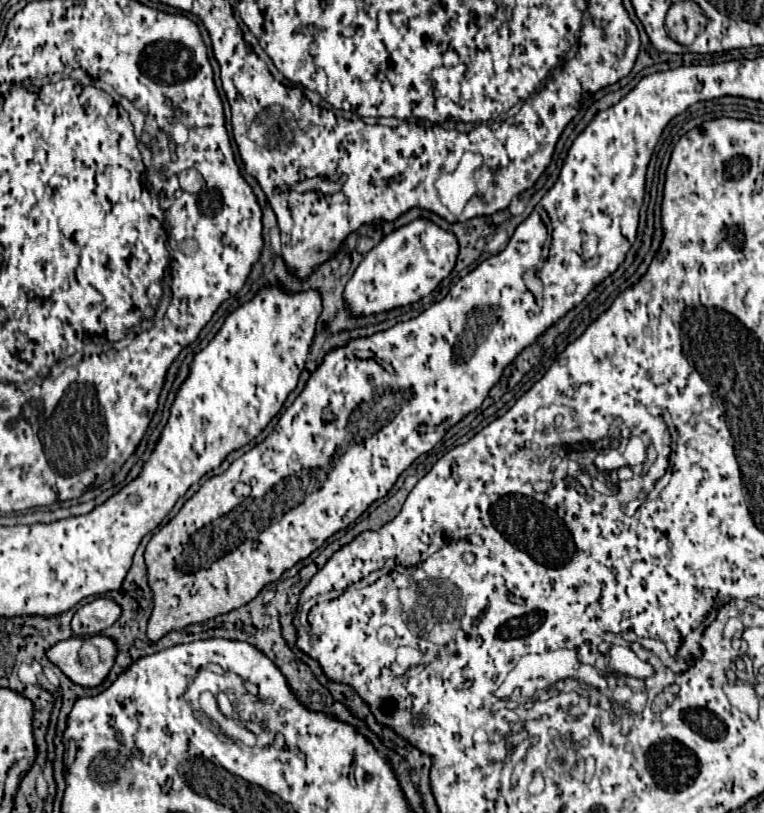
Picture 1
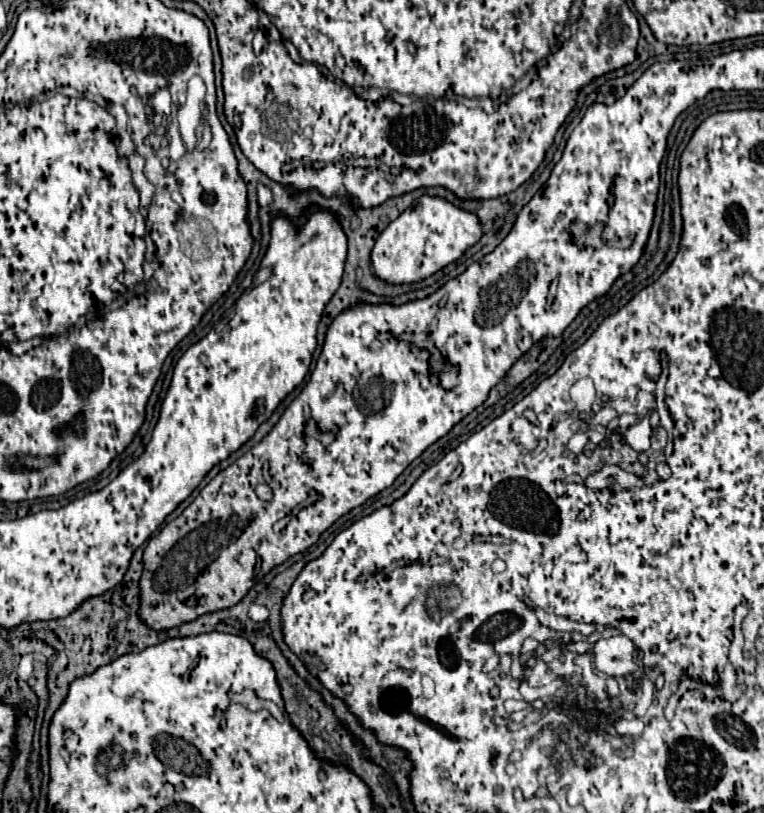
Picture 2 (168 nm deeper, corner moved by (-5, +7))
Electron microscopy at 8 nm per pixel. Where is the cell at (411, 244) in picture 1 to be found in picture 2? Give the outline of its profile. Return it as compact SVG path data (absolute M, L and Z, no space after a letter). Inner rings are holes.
M424 194L378 236L372 250L372 270L390 284L418 282L458 260L480 236L482 224L474 212L458 208L444 198Z

